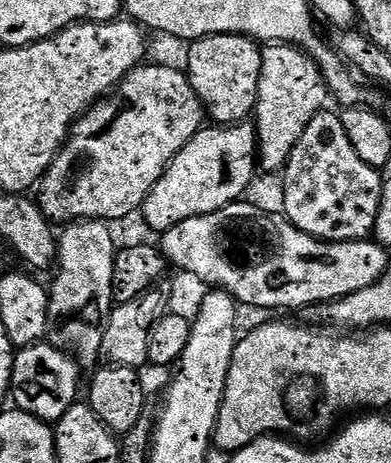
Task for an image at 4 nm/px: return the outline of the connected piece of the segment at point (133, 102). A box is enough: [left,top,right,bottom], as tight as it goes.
[37,63,204,222]

